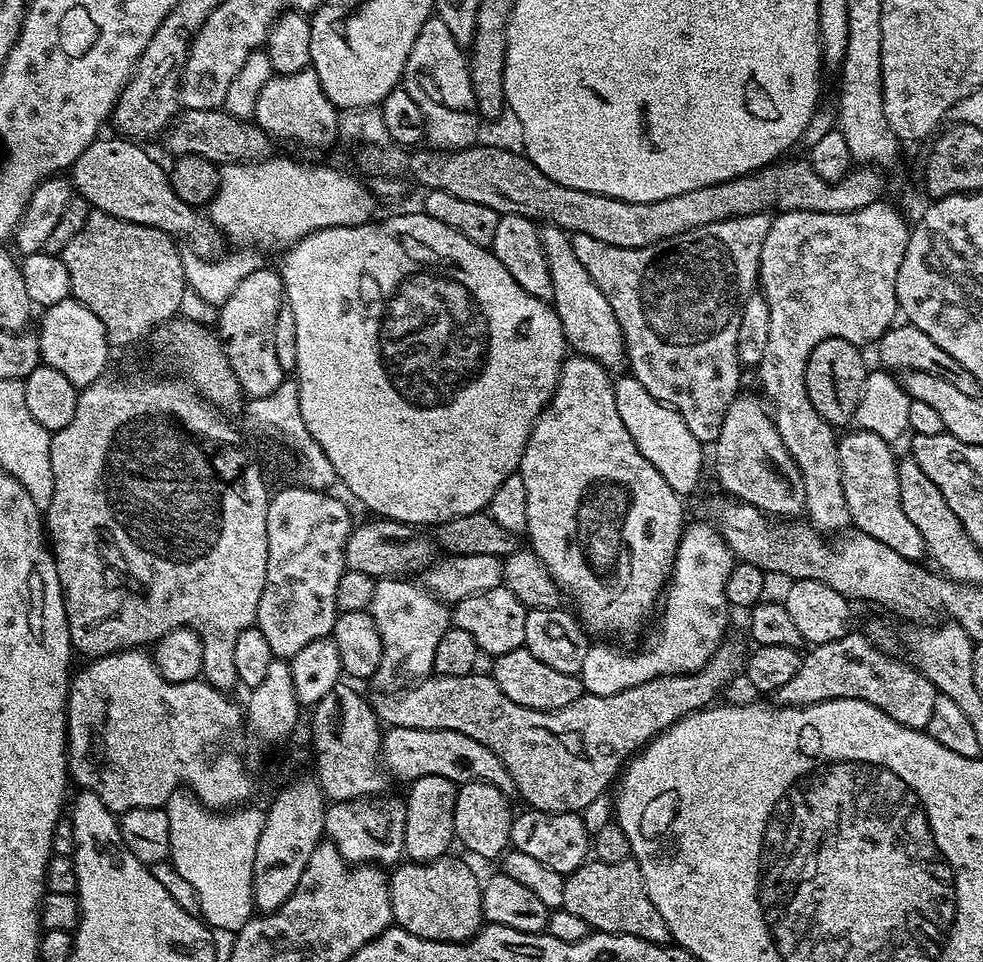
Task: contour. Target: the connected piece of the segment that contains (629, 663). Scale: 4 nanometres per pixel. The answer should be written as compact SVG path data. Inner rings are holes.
M689 523L680 535L672 575L662 596L660 621L656 633L641 652L623 652L612 642L592 642L586 650L582 670L578 674L583 691L589 696L618 694L630 686L642 686L650 678L697 672L726 639L730 605L724 587L734 563L734 557L711 523Z

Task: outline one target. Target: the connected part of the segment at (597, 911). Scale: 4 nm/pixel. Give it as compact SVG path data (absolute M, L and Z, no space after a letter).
M589 859L565 875L564 885L564 908L584 919L589 929L626 934L655 944L668 944L672 940L666 921L662 919L662 914L658 914L654 902L650 902L650 894L646 894L642 870L635 860L602 862Z

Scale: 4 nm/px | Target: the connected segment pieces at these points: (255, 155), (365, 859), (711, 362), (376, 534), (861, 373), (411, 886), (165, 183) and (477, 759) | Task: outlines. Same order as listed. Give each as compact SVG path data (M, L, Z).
M189 108L181 111L172 121L163 140L165 146L172 151L173 157L194 154L206 158L217 166L254 164L257 160L267 160L273 155L272 147L274 147L272 137L266 135L255 122L239 120L219 108L210 110Z
M396 796L390 797L389 800L384 799L337 800L325 807L325 837L349 864L353 866L361 864L396 866L401 863L404 846L410 836L410 808L409 805L407 808Z
M768 212L735 216L722 222L710 222L686 234L666 238L641 248L623 248L598 242L590 234L572 236L574 254L586 266L586 274L594 278L598 290L614 310L622 330L626 364L631 376L654 398L663 400L686 422L686 427L701 446L715 445L722 434L722 418L730 410L730 402L741 391L738 358L738 322L742 322L744 300L753 291L760 270L762 242L770 230L773 217Z
M368 518L372 520L368 520L365 524L357 523L355 527L353 527L352 532L348 535L348 545L344 547L344 562L347 570L359 570L361 574L370 574L374 578L408 578L413 574L411 572L419 573L420 571L427 570L432 567L434 561L438 556L438 549L434 543L433 537L431 535L423 536L423 531L417 530L413 525L403 524L402 522L398 522L397 520L385 520L383 518Z
M844 336L826 338L810 350L810 358L806 362L804 377L806 378L806 394L822 414L827 424L841 426L840 424L851 425L855 408L859 404L860 395L863 392L863 384L870 371L869 365L864 365L864 356L851 344L851 339Z
M449 854L429 864L404 862L391 873L388 893L392 903L392 918L399 927L410 934L427 940L437 940L447 944L460 944L471 940L482 927L481 877L472 873L472 868L464 860L455 860Z
M128 138L116 140L96 139L89 148L72 163L70 179L72 187L86 203L91 204L97 212L105 212L114 218L122 218L126 222L138 222L142 226L154 226L168 233L173 238L179 238L189 248L193 248L198 256L216 258L225 251L225 237L212 224L212 220L199 207L182 202L178 194L174 194L172 183L168 181L168 172L155 160L148 156L147 147L133 142Z
M389 727L380 738L380 754L383 767L393 777L411 782L427 776L441 776L453 785L469 784L472 780L481 780L505 794L513 791L512 779L498 762L498 754L493 754L482 746L482 742L474 742L474 738L466 738L466 734L458 734L458 730L414 730L413 728Z

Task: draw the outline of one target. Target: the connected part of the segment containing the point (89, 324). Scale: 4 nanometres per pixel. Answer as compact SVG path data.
M66 299L43 309L38 327L40 358L54 370L59 370L77 390L90 386L105 375L110 345L106 338L106 326L98 322L97 316L86 310L74 299Z

